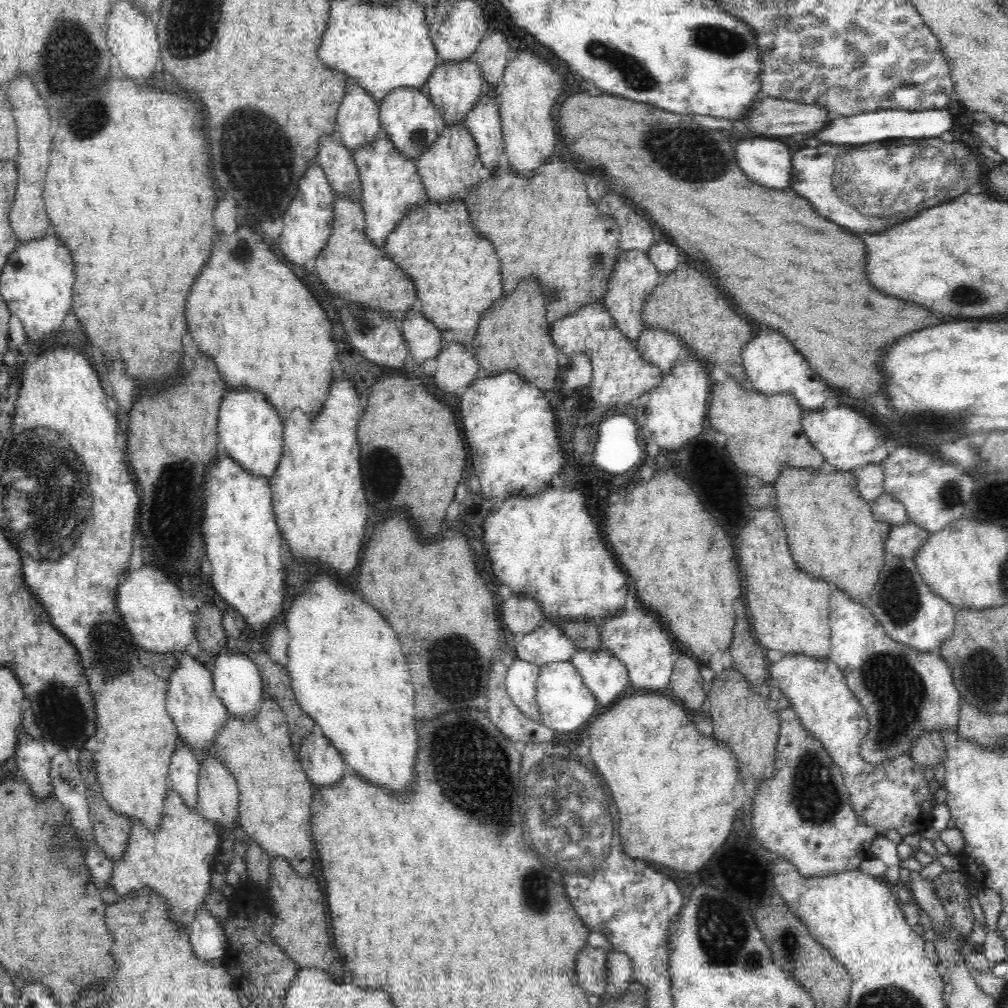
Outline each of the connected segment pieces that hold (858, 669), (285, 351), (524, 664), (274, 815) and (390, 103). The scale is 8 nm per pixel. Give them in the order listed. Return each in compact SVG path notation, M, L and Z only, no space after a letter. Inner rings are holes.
M840 590L830 596L829 607L829 659L841 669L850 692L857 697L858 704L865 709L866 720L869 720L869 732L858 744L858 752L866 761L877 765L900 755L910 755L912 743L924 733L934 731L941 734L940 729L955 729L959 725L962 702L954 686L950 667L939 653L921 653L909 645L893 641L886 636L885 629L873 617L868 606L854 601Z
M240 228L232 236L216 238L212 256L196 278L186 302L186 318L194 344L200 352L206 352L216 365L226 389L242 388L242 384L246 384L246 388L258 388L258 392L262 392L270 404L278 408L278 416L282 416L282 420L286 420L294 408L302 408L302 412L318 412L318 408L322 408L322 400L326 400L334 374L332 362L336 358L336 344L332 338L332 324L326 314L324 324L318 324L322 322L322 314L320 304L304 288L304 284L288 270L286 264L280 264L270 246L250 228ZM280 322L316 324L294 324L294 328L288 328L288 324Z
M520 659L514 660L512 668L507 669L505 687L512 703L522 714L541 724L536 696L538 672L538 665Z
M263 692L255 716L250 721L228 716L215 740L216 752L238 785L242 830L268 857L282 856L301 877L312 876L311 797L314 784L294 754L287 720L278 703Z
M402 86L387 93L379 105L379 119L381 129L393 141L394 148L414 162L429 145L435 143L440 132L437 109L423 89Z

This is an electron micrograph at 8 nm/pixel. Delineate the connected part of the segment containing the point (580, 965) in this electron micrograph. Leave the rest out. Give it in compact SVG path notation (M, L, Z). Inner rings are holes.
M587 945L578 954L576 974L588 995L603 996L607 985L607 953L602 948Z

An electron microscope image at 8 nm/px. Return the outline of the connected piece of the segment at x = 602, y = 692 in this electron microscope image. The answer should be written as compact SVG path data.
M578 649L570 661L593 693L598 710L618 700L629 685L625 665L605 649Z

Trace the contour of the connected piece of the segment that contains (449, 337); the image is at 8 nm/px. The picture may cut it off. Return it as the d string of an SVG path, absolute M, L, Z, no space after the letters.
M453 198L448 202L432 202L426 200L422 205L408 210L403 219L395 225L383 246L385 255L402 269L410 272L414 280L415 293L421 302L420 313L432 322L442 334L446 342L458 342L465 352L470 354L472 342L476 336L476 328L482 312L502 296L500 288L500 260L494 246L488 240L482 240L470 226L469 209L465 203Z

